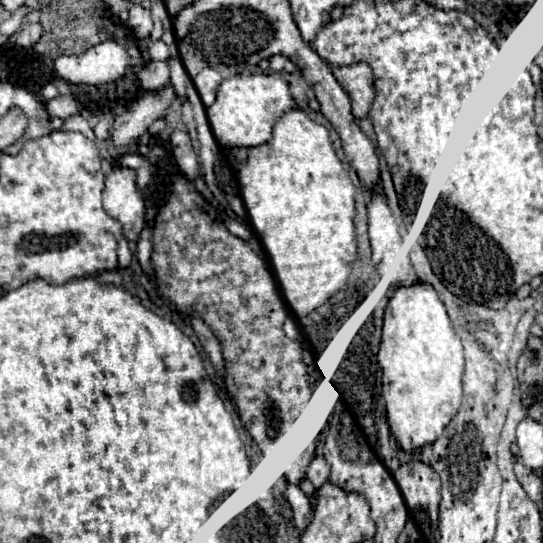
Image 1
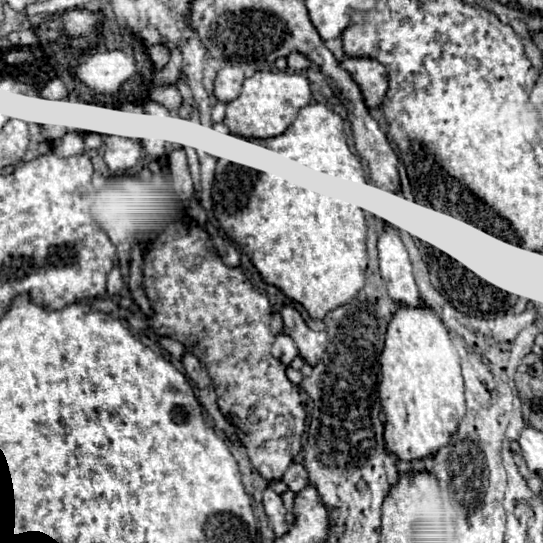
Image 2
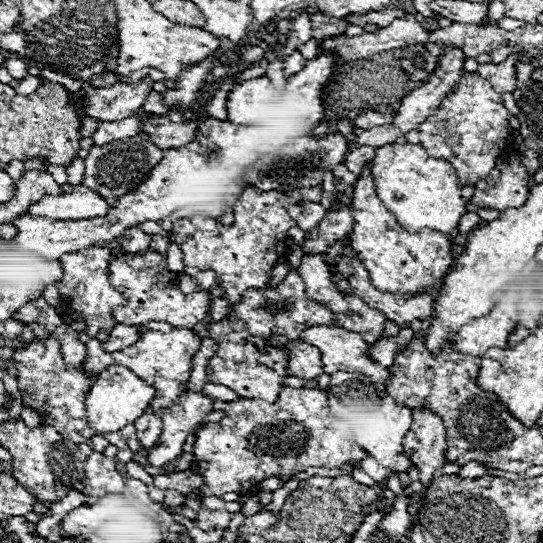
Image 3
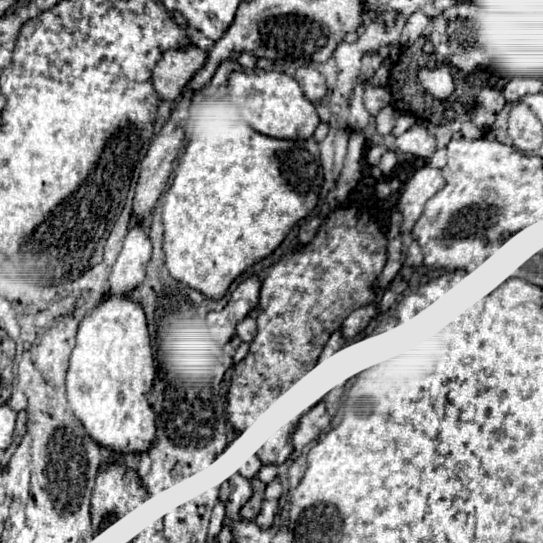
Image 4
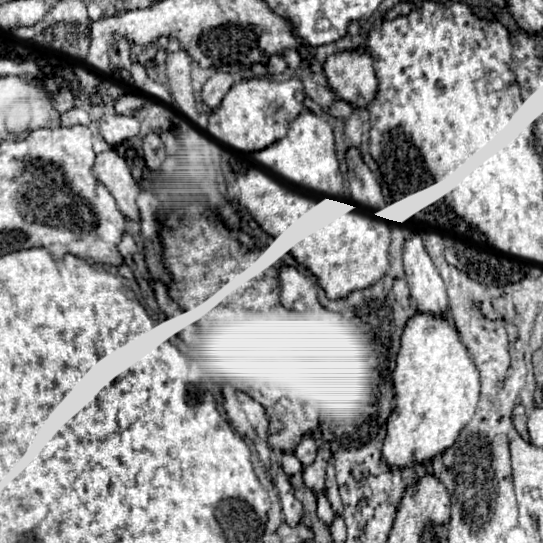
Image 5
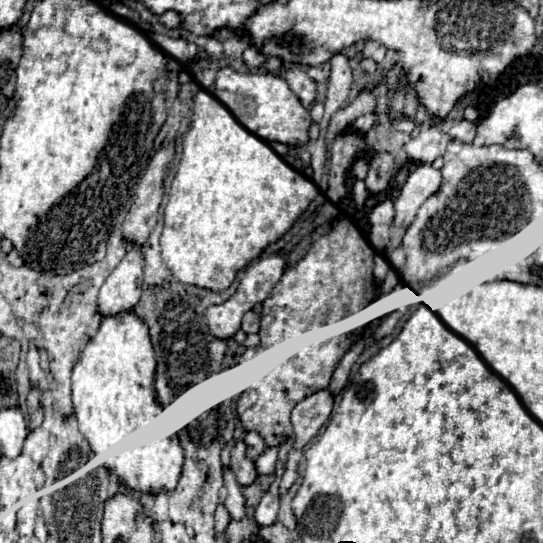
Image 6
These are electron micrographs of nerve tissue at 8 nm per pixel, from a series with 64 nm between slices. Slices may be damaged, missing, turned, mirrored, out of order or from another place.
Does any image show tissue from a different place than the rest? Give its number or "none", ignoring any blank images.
3

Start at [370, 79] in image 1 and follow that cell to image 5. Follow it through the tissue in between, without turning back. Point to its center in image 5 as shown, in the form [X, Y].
[351, 73]

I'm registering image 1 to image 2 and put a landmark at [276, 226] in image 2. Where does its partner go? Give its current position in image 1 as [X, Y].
[263, 216]

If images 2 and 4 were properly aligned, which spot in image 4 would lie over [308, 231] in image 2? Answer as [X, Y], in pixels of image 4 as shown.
[224, 211]

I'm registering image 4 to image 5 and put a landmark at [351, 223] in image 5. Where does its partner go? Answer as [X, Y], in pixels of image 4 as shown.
[199, 227]

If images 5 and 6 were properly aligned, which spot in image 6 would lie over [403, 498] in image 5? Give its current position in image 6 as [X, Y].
[150, 506]

